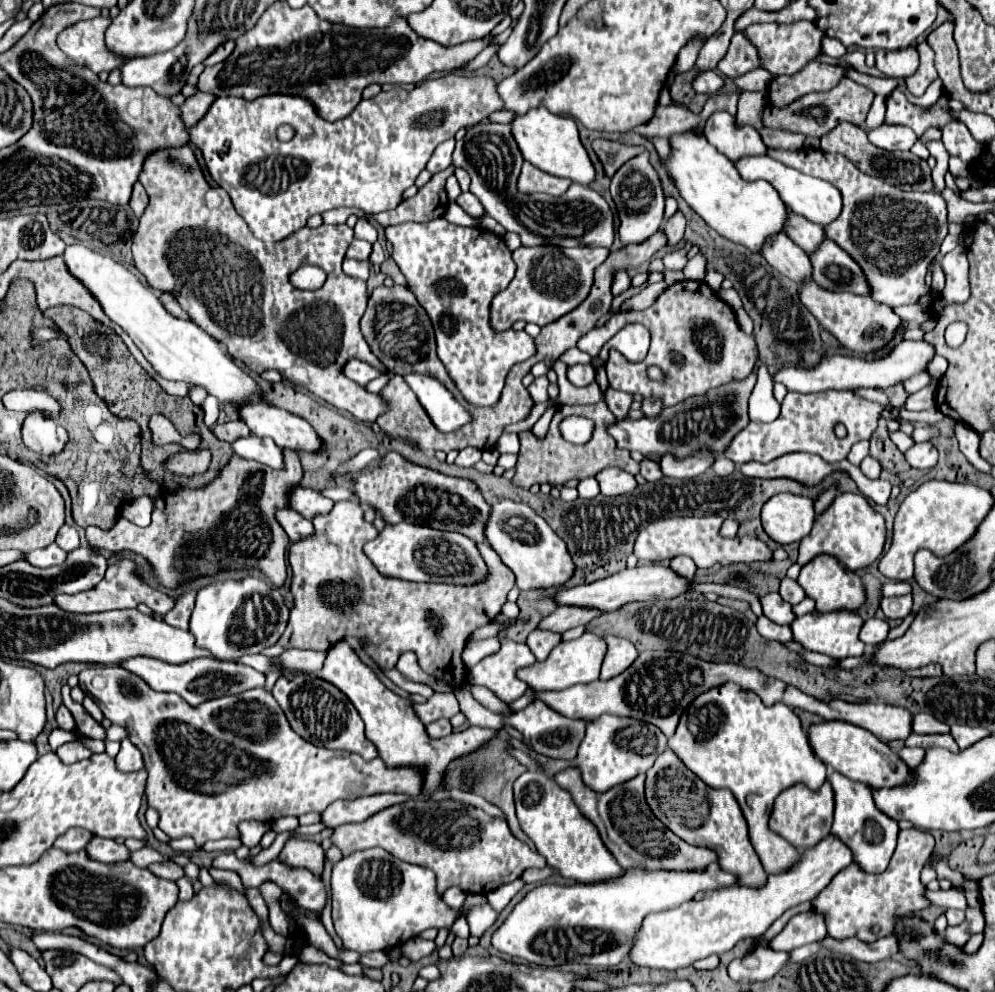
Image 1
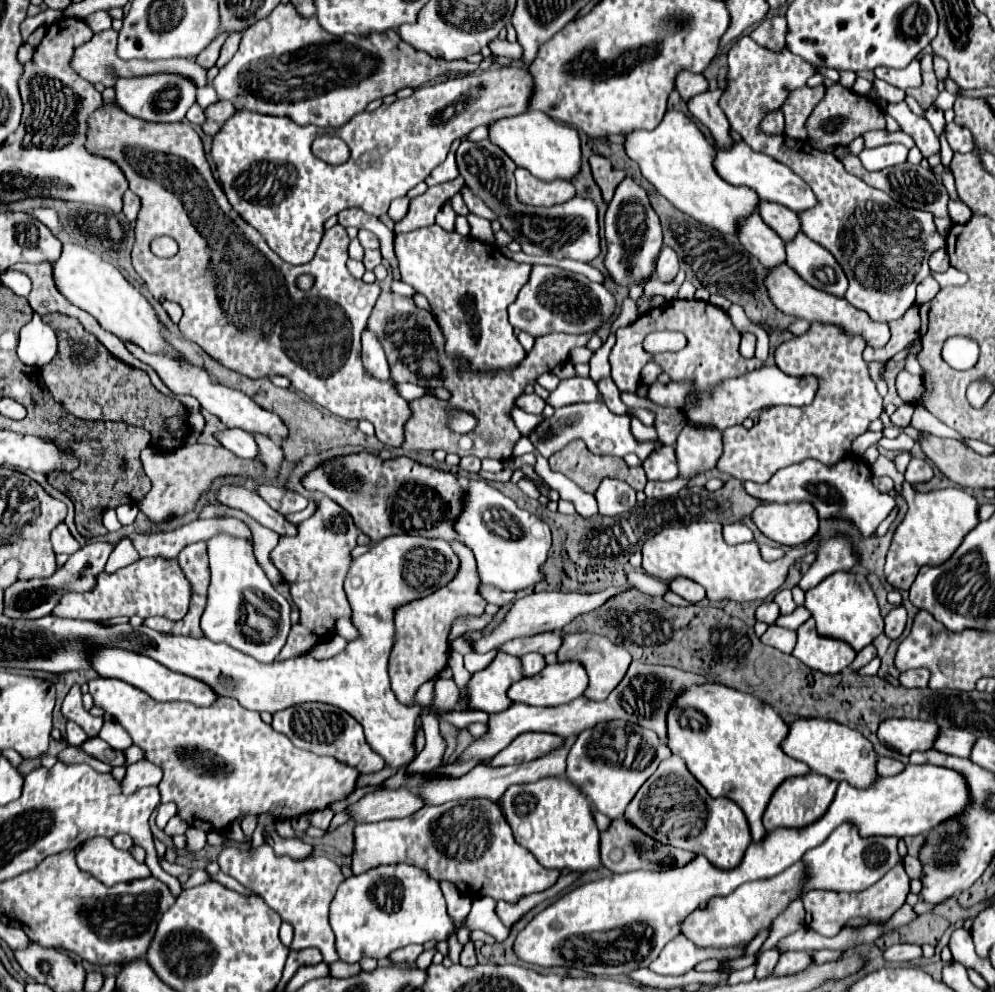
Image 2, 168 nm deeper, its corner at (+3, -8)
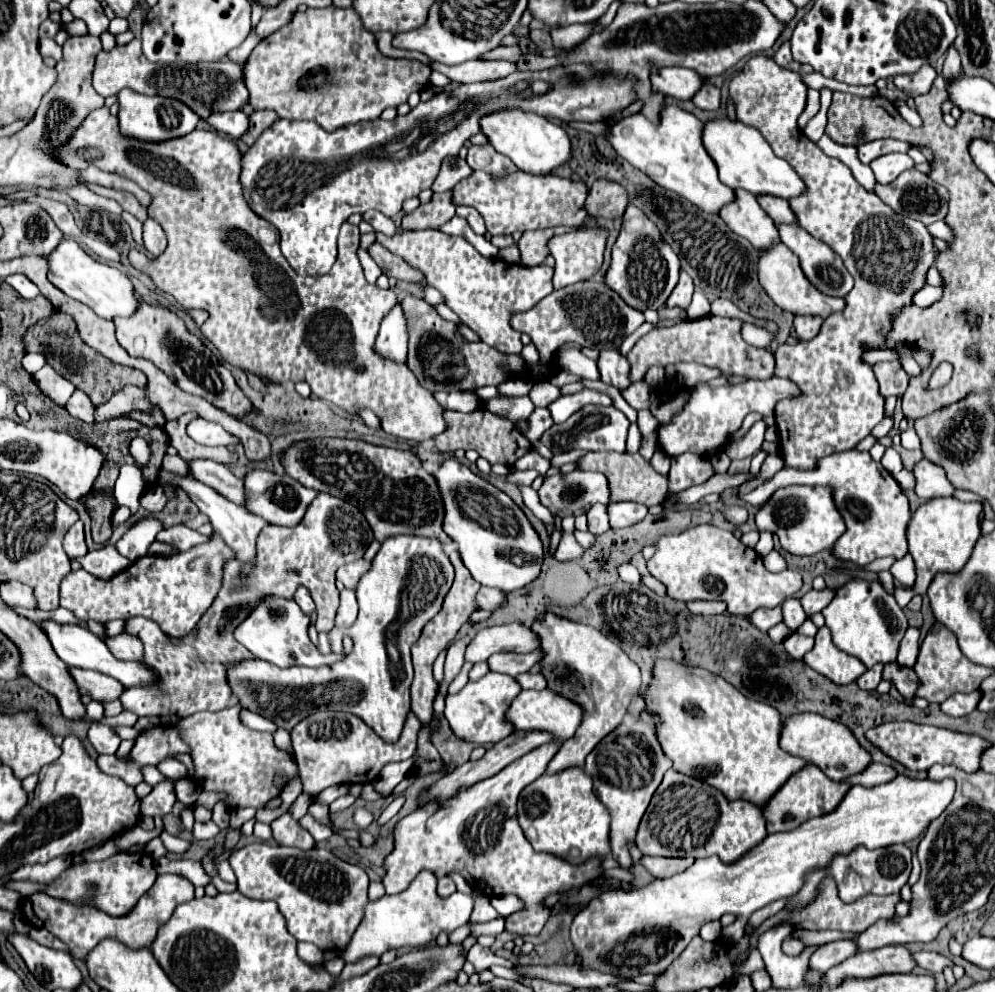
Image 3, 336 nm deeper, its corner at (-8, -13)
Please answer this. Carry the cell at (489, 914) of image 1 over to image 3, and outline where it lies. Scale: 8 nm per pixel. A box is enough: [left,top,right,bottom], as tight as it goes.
[341,871,473,963]

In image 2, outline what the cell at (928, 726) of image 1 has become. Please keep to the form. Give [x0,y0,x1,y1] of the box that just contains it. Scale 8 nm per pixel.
[934,728,978,758]

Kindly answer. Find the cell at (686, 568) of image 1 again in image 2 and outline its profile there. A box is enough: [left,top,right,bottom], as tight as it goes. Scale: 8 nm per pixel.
[670,578,706,604]

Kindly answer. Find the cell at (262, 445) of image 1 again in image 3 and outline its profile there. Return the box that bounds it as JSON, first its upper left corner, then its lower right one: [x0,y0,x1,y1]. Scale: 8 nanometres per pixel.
[187,417,239,447]

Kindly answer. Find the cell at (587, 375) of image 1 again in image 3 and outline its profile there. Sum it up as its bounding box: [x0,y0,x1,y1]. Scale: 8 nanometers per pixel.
[549,389,611,423]

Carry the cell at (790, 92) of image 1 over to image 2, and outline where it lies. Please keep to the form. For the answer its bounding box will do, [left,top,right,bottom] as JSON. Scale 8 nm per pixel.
[782,84,824,140]

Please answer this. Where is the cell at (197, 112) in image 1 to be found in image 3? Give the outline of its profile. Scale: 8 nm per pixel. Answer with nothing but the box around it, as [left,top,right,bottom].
[241,109,277,145]

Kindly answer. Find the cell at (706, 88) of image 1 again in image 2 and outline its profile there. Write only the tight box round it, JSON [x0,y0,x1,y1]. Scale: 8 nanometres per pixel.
[674,70,708,102]

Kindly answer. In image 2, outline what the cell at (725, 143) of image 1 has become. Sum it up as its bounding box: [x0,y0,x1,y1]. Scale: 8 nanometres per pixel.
[688,90,732,148]

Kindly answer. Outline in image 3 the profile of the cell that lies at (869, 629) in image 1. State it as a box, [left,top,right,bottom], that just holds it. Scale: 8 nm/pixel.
[857,665,883,691]

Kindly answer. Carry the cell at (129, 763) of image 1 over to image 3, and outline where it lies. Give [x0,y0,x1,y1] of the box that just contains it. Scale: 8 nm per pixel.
[141,779,175,817]

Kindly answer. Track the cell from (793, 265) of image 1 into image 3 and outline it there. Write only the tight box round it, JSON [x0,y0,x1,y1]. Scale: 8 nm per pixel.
[719,189,779,251]

